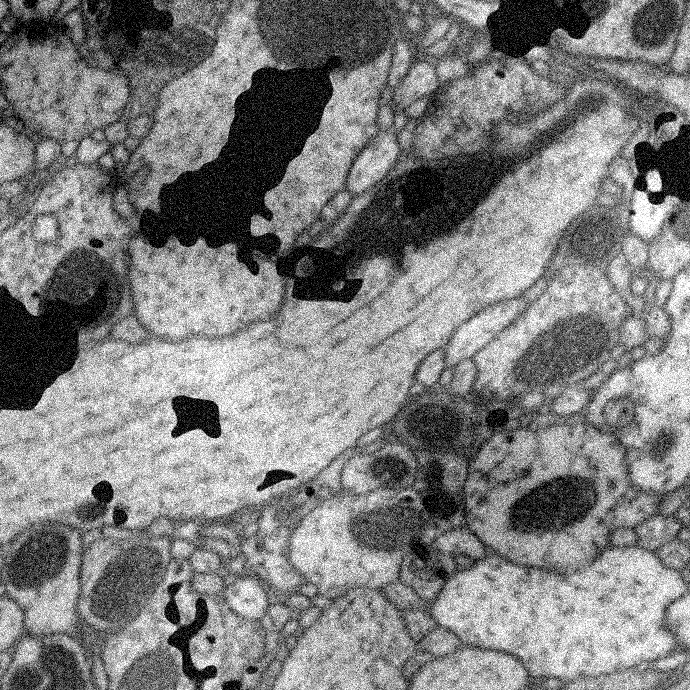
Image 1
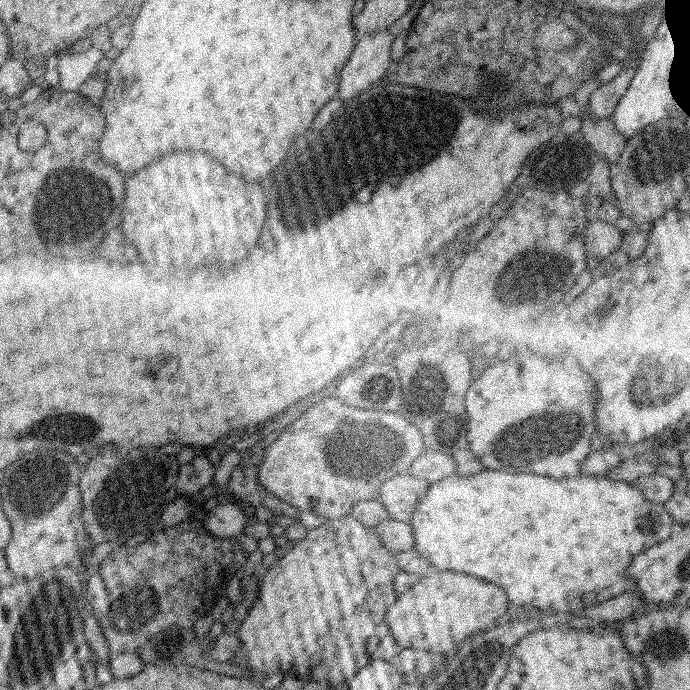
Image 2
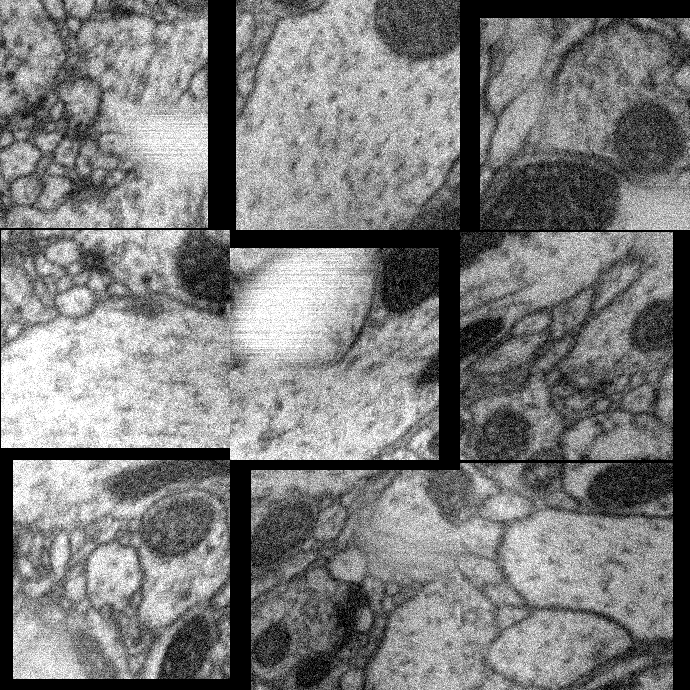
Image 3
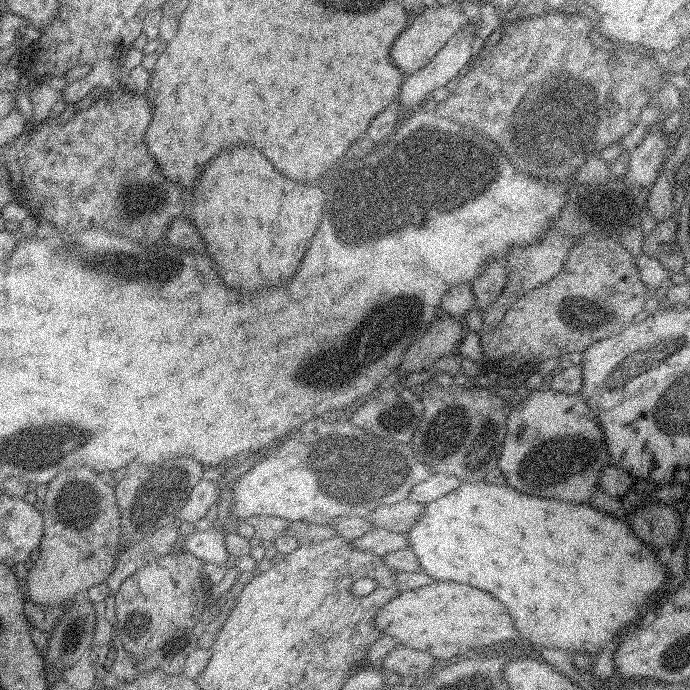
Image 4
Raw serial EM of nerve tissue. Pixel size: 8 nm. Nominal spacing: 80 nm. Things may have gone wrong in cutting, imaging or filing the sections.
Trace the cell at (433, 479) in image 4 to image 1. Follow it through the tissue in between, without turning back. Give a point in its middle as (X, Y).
(460, 541)

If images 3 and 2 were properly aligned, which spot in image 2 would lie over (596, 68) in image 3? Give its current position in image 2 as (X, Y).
(457, 19)

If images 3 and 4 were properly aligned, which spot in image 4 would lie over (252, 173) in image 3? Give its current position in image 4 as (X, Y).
(171, 99)

